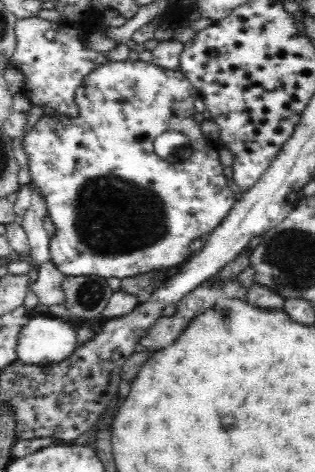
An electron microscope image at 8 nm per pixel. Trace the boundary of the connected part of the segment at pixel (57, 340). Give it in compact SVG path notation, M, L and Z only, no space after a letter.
M35 316L21 327L16 353L23 364L45 366L65 360L78 346L76 331L59 317Z

